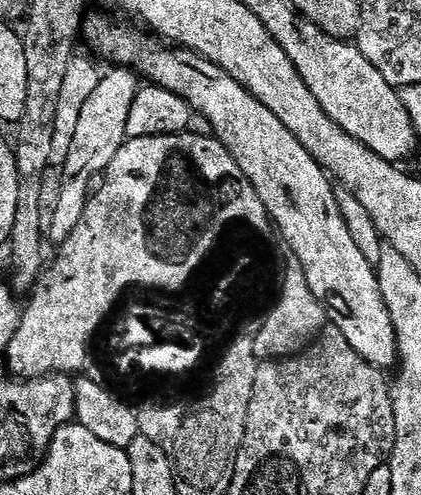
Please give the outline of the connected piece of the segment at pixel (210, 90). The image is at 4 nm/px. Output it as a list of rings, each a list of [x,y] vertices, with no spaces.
[[[89,16],[83,22],[83,38],[84,41],[85,38],[89,41],[94,55],[102,54],[114,67],[132,68],[152,85],[167,88],[167,92],[175,92],[175,96],[187,100],[194,112],[202,114],[211,122],[214,135],[224,144],[227,152],[231,152],[235,164],[243,168],[243,176],[251,180],[259,200],[263,200],[276,231],[285,238],[295,256],[299,256],[299,264],[303,264],[307,284],[311,284],[311,292],[315,292],[317,299],[324,304],[328,321],[337,326],[339,332],[343,332],[343,336],[347,336],[347,344],[351,344],[351,348],[355,348],[355,352],[359,352],[363,360],[367,360],[382,372],[389,372],[389,369],[392,371],[398,365],[397,341],[391,316],[387,312],[387,304],[383,304],[383,292],[379,292],[377,271],[374,263],[369,262],[367,256],[363,256],[363,252],[359,252],[355,240],[351,240],[351,232],[347,232],[347,224],[343,224],[343,212],[339,212],[337,191],[330,175],[309,155],[307,148],[303,148],[303,144],[299,144],[299,140],[295,140],[295,136],[291,136],[287,128],[283,128],[275,112],[259,104],[259,100],[255,100],[255,96],[251,96],[249,90],[244,90],[230,74],[223,72],[223,68],[219,68],[217,63],[199,56],[194,50],[174,48],[144,29],[136,29],[132,30],[129,26],[113,26],[109,18]]]

